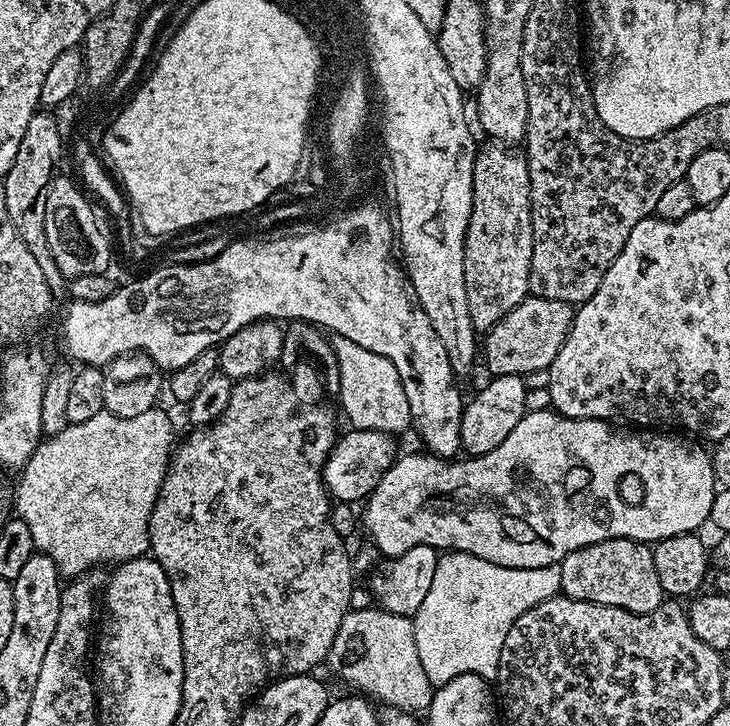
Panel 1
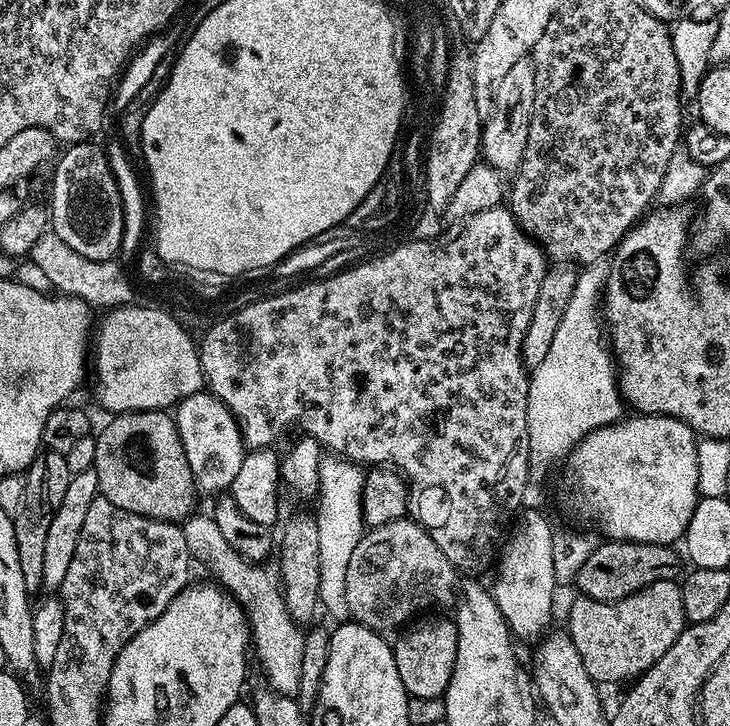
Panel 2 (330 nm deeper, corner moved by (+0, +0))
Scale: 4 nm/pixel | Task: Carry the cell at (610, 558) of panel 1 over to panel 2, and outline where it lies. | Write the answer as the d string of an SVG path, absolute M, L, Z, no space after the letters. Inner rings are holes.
M676 580L656 581L614 602L596 601L581 594L576 598L568 608L566 631L580 655L580 667L600 686L635 681L674 646L686 627Z

